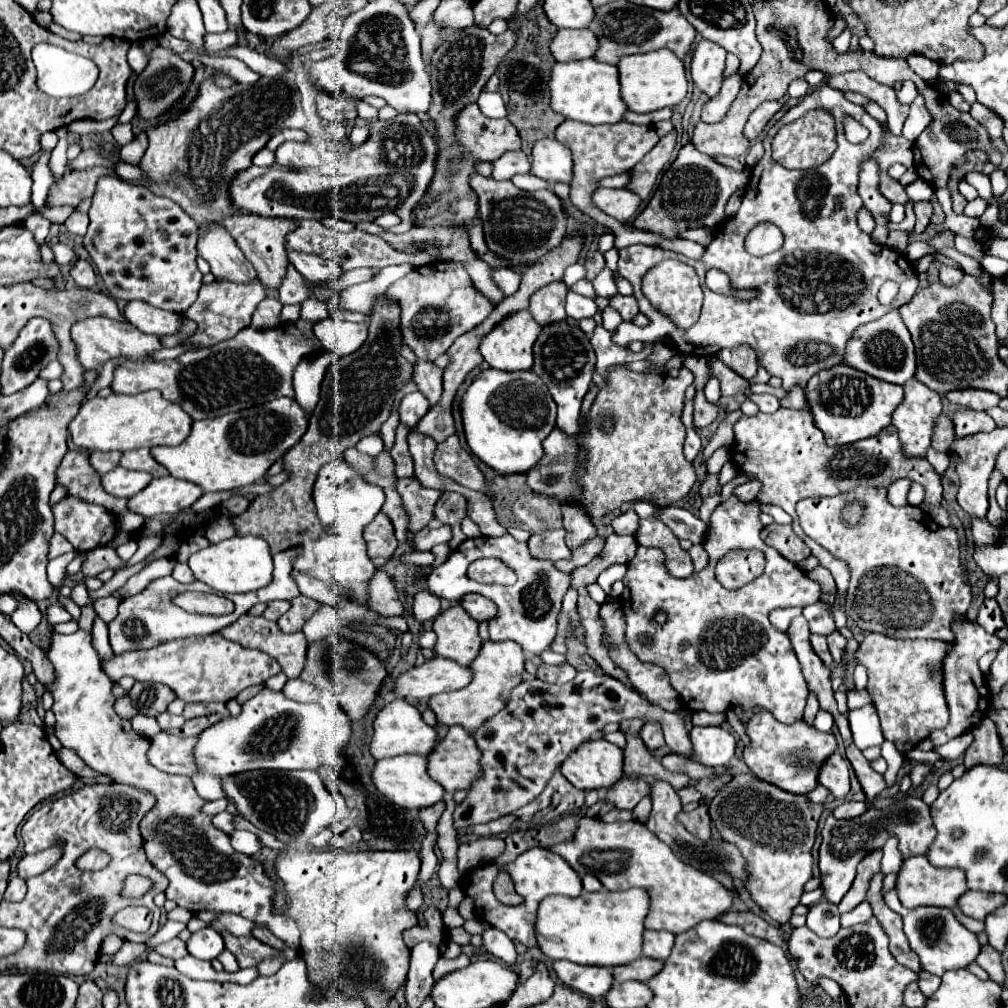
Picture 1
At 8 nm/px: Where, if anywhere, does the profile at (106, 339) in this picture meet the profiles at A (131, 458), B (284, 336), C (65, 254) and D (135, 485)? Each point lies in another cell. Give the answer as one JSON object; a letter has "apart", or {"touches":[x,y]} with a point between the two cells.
{"A":"apart","B":{"touches":[138,361]},"C":"apart","D":"apart"}

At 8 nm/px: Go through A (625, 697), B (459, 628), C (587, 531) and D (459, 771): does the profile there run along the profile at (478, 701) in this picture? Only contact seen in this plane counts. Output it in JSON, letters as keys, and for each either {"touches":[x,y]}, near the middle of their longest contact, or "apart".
{"A":{"touches":[500,709]},"B":{"touches":[477,654]},"C":"apart","D":{"touches":[461,727]}}

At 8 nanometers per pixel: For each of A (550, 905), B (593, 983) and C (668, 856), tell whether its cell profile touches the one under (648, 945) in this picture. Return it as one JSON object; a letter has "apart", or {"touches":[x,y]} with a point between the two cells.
{"A":{"touches":[641,942]},"B":"apart","C":{"touches":[660,930]}}

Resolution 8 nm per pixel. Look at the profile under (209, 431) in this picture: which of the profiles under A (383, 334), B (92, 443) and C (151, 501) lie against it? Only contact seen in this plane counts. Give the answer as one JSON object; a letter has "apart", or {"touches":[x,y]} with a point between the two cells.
{"A":{"touches":[299,438]},"B":{"touches":[178,443]},"C":{"touches":[187,481]}}

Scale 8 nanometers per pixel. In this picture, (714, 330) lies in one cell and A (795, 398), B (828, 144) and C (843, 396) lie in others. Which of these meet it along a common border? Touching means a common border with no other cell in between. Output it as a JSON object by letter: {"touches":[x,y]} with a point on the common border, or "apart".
{"A":{"touches":[796,384]},"B":{"touches":[796,119]},"C":{"touches":[819,370]}}

